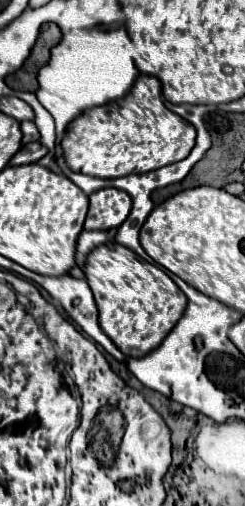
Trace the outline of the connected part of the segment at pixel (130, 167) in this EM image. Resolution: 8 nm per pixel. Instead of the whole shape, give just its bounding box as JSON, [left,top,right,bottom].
[61,75,195,179]

